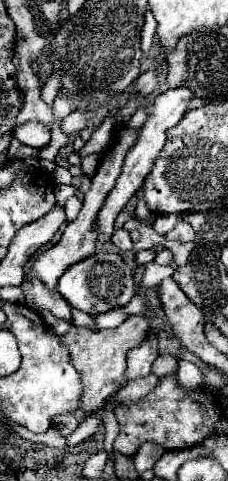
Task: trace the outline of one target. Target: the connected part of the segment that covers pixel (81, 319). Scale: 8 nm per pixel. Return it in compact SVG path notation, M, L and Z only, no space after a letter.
M72 309L72 323L74 323L74 325L78 325L78 327L90 327L90 329L98 331L98 327L96 327L96 325L94 325L94 321L92 321L92 317L90 317L88 313L78 311L78 309Z

